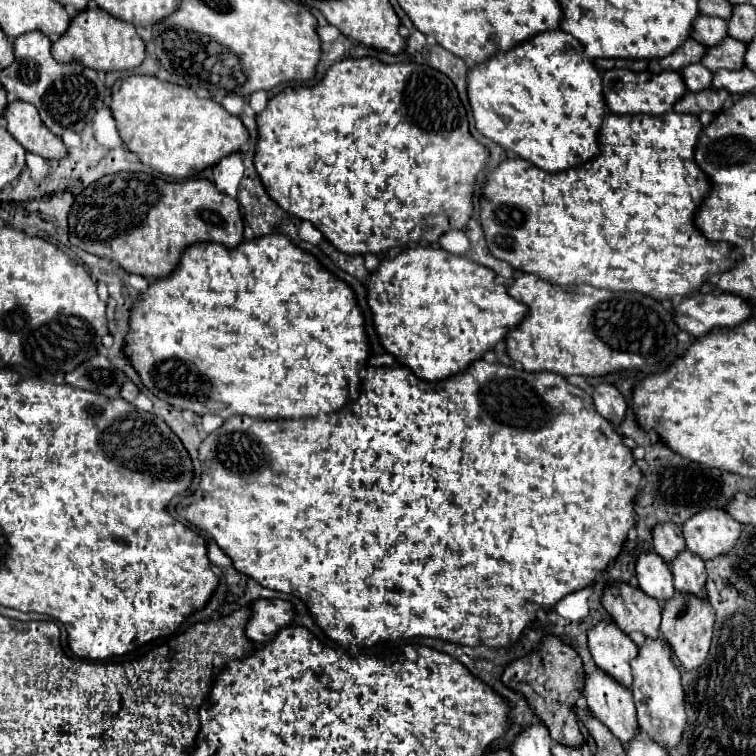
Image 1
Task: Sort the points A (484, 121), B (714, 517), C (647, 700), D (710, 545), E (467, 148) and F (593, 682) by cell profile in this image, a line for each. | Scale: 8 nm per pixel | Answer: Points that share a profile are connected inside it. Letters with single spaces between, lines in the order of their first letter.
A
B D
C
E
F

